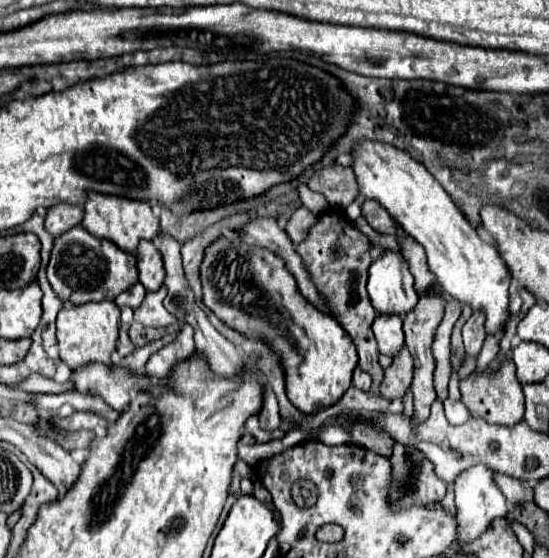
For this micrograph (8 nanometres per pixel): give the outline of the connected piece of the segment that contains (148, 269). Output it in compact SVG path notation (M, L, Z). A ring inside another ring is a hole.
M140 243L140 247L136 249L136 259L138 259L140 283L148 291L158 291L164 285L164 263L156 245Z

